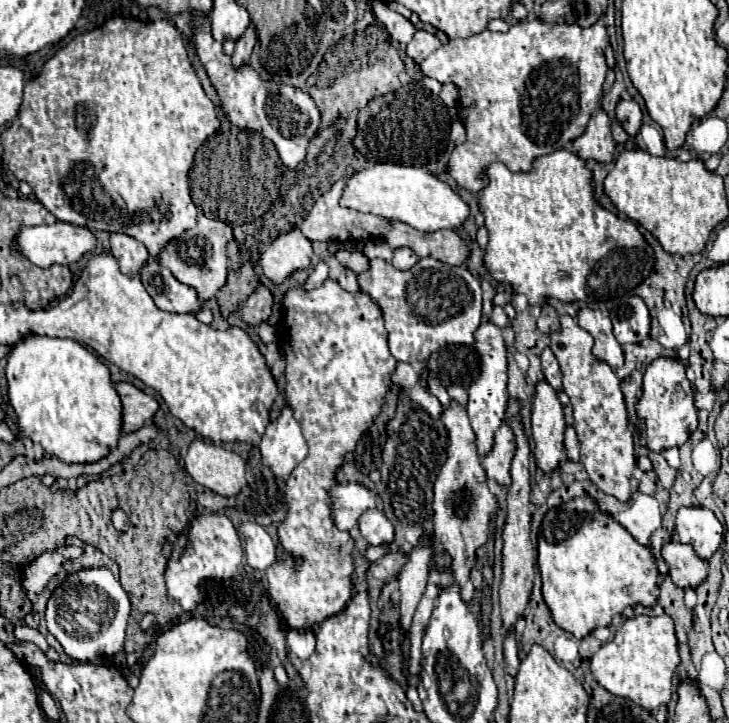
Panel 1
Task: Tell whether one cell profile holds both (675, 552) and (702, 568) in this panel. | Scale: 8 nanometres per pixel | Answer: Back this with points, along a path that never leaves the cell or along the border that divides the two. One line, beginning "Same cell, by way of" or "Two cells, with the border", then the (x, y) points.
Same cell, by way of (689, 561)

